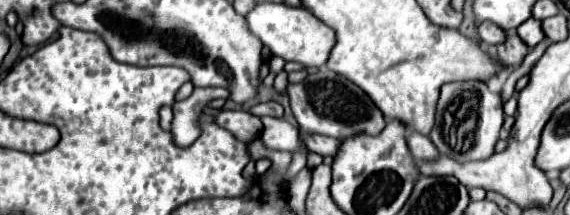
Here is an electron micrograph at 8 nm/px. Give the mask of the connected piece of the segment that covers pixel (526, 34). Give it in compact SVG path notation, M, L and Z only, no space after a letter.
M528 19L528 21L524 21L524 25L518 27L518 35L520 35L520 39L522 39L528 47L536 47L536 45L544 39L540 21L536 21L536 19Z

